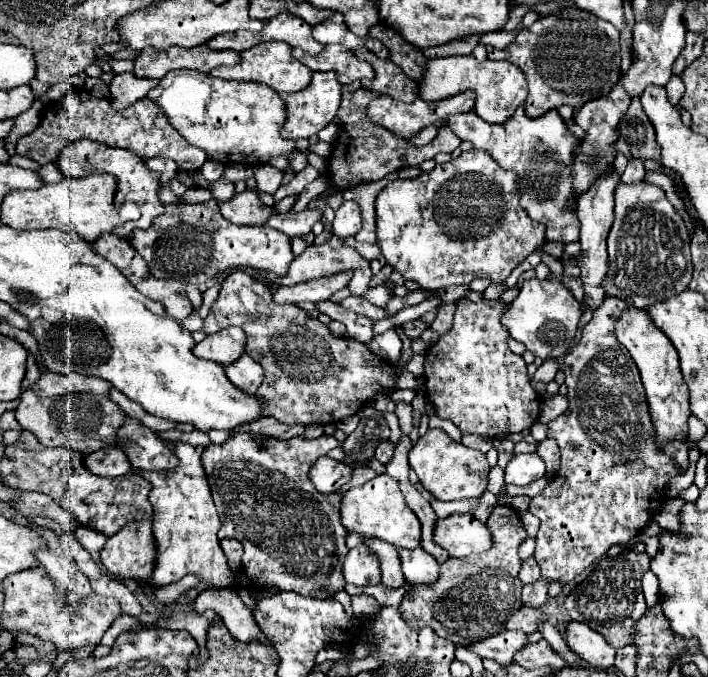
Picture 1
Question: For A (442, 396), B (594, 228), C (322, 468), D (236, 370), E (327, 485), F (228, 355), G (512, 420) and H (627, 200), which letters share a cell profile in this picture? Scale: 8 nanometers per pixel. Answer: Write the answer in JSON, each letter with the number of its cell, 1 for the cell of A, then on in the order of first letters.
{"A":1,"B":2,"C":3,"D":4,"E":3,"F":5,"G":1,"H":6}

